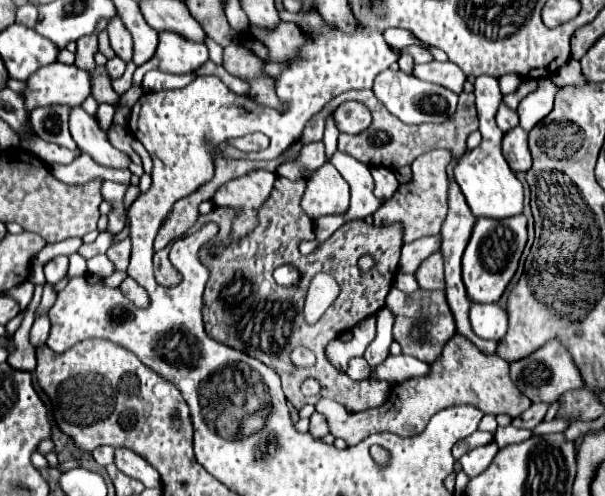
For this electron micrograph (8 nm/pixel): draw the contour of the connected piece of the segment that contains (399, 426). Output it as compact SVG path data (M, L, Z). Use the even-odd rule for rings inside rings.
M456 333L448 343L444 343L444 351L440 353L440 359L432 363L430 375L394 385L384 405L360 413L348 413L344 411L344 407L340 407L340 403L320 399L316 403L316 411L326 417L330 433L344 439L350 447L380 431L390 431L402 437L418 435L420 431L424 431L434 413L450 405L474 405L484 413L506 413L514 419L516 415L522 415L532 403L512 383L510 365L504 359L500 359L498 355L484 355L474 343Z

